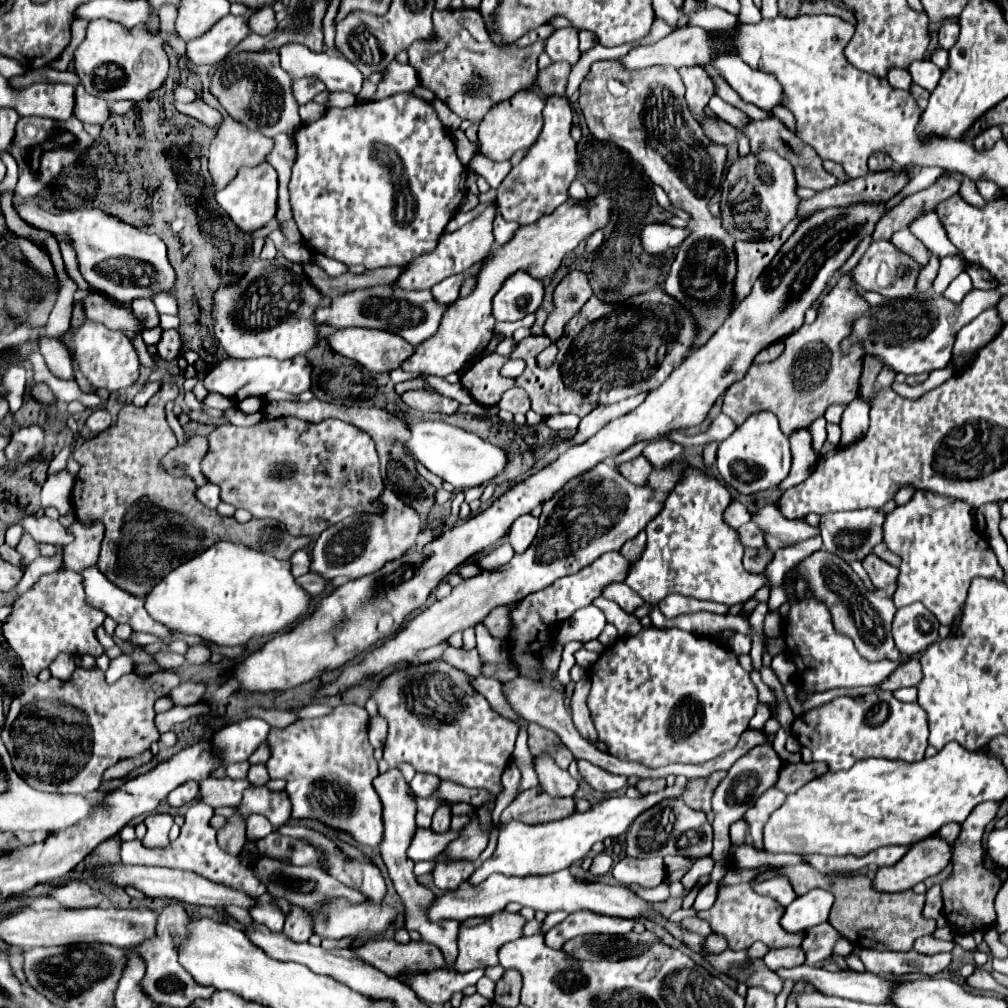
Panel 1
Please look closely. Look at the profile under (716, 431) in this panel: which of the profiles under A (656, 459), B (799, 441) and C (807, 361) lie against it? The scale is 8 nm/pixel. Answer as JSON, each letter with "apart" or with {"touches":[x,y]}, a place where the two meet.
{"A":{"touches":[673,441]},"B":"apart","C":{"touches":[729,417]}}

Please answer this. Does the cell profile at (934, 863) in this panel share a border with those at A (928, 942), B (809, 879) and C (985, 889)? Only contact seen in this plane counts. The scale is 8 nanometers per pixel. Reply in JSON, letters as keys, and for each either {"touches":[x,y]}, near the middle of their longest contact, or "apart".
{"A":"apart","B":{"touches":[886,892]},"C":{"touches":[952,852]}}

